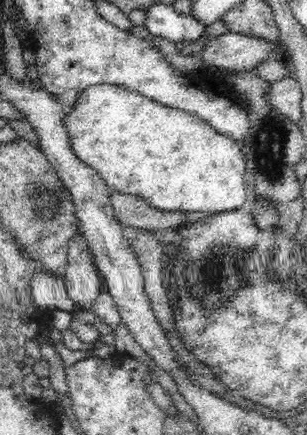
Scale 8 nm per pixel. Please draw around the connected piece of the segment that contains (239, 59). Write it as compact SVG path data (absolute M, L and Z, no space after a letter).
M227 32L207 42L197 55L208 66L238 73L270 60L273 52L263 39Z

